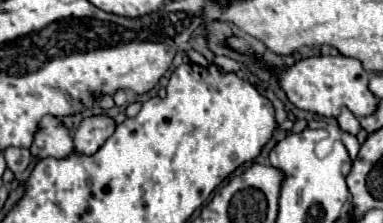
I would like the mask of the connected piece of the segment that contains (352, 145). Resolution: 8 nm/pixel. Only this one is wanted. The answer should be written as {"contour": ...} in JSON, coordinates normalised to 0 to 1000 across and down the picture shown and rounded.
{"contour":[[[896,592],[890,637],[901,646],[901,664],[906,664],[911,700],[927,717],[927,709],[932,709],[932,682],[937,682],[937,637],[932,637],[932,619],[927,619],[922,601],[911,601],[911,592]]]}

